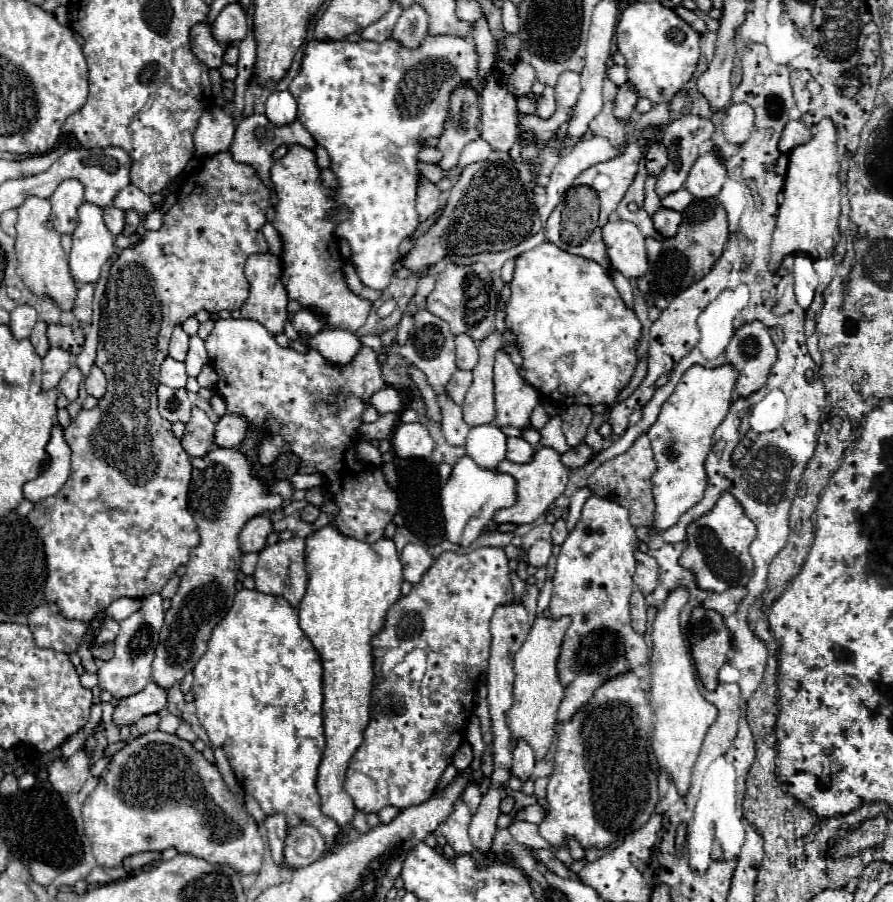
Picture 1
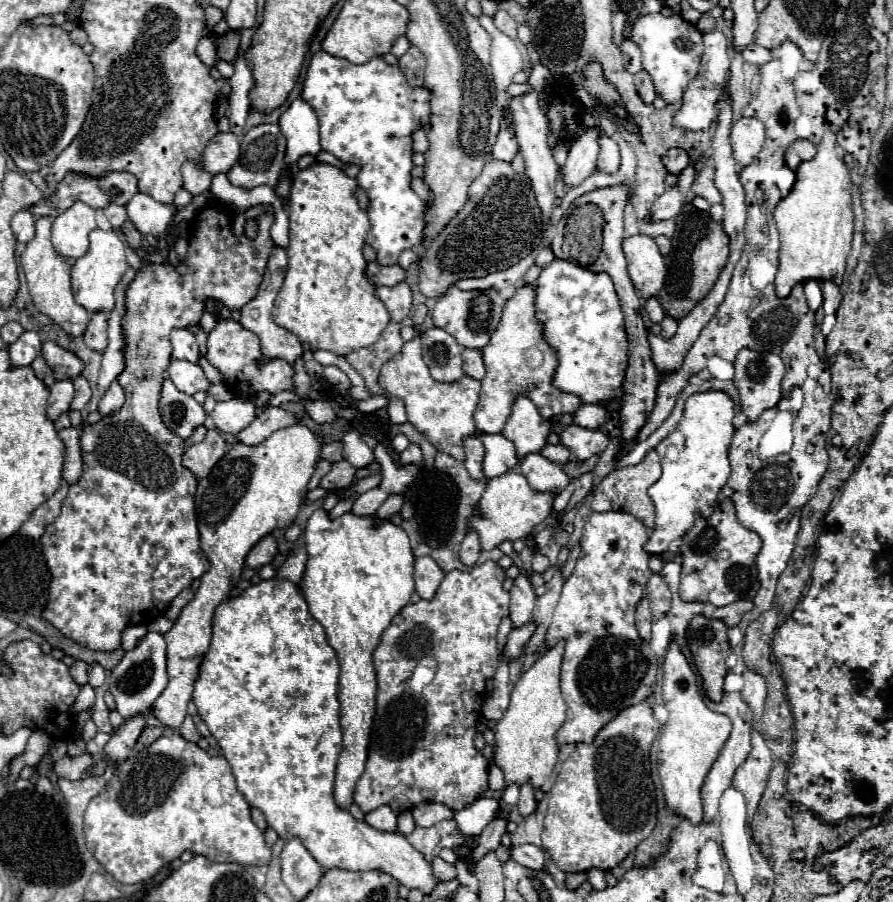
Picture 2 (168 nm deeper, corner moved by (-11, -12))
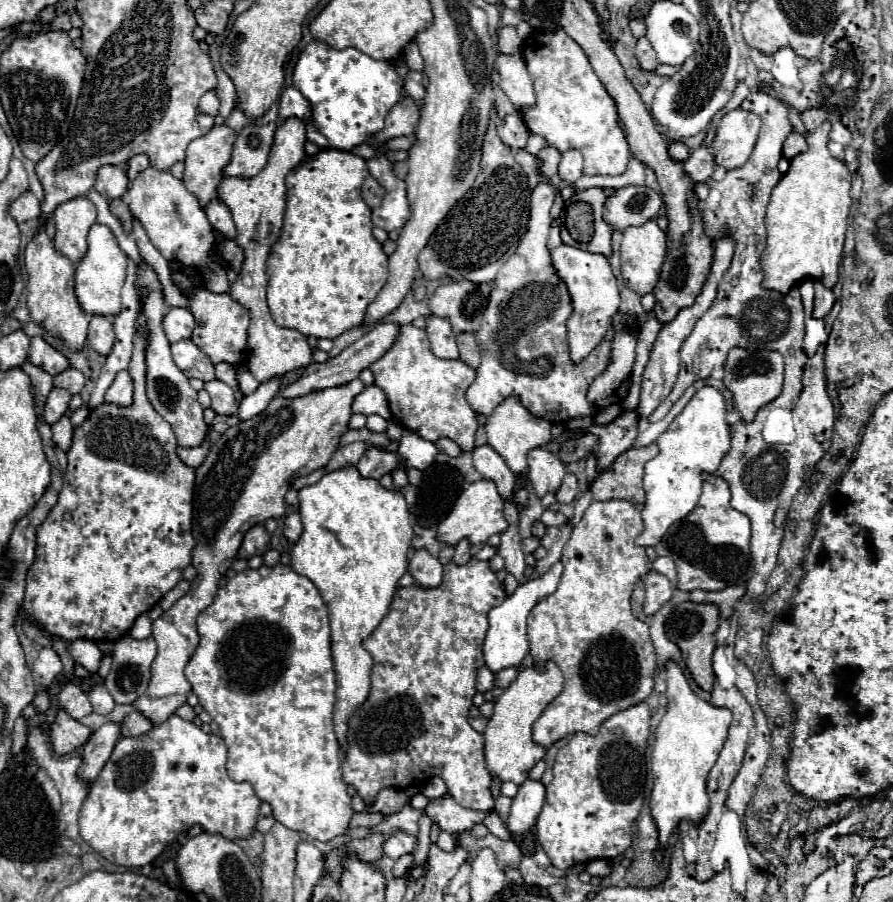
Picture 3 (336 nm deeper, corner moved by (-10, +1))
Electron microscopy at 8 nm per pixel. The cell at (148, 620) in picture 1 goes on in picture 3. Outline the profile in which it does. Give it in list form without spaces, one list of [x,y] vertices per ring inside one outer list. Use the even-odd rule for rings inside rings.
[[[123,635],[115,641],[111,653],[111,671],[105,679],[105,687],[115,703],[135,703],[151,679],[151,663],[157,657],[157,645],[153,637],[133,639]]]

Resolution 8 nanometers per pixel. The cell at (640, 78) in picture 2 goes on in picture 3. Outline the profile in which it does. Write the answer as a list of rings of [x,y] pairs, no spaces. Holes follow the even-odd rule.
[[[641,37],[641,39],[637,41],[635,57],[639,59],[639,63],[641,63],[641,69],[643,69],[643,71],[655,71],[655,69],[657,69],[655,51],[653,51],[653,47],[647,43],[647,39],[645,39],[645,37]]]

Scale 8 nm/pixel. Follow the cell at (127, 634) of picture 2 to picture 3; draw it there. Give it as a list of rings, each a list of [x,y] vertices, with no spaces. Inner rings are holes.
[[[147,613],[139,615],[133,623],[133,627],[129,629],[129,635],[135,637],[135,639],[147,639],[151,635],[151,619]]]

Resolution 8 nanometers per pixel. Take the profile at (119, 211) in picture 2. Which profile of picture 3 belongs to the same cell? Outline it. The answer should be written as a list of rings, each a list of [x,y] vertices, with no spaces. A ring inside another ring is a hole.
[[[101,167],[95,189],[107,199],[121,199],[127,191],[127,175],[119,167]]]

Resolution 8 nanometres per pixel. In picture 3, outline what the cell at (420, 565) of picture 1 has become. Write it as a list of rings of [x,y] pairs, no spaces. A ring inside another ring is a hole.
[[[417,549],[409,559],[409,573],[421,587],[437,587],[441,583],[443,565],[427,549]]]

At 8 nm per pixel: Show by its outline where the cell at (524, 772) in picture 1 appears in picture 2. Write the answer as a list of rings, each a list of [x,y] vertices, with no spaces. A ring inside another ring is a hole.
[[[530,784],[520,786],[520,800],[518,800],[518,812],[528,818],[536,810],[536,798],[534,798],[534,788]]]

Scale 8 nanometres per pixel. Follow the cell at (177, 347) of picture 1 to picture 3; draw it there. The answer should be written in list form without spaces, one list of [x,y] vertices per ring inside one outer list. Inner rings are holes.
[[[169,309],[169,313],[163,317],[163,329],[169,343],[191,339],[193,327],[195,319],[187,309]]]

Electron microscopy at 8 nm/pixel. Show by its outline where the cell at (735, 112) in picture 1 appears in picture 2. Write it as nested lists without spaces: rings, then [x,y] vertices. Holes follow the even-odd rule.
[[[740,118],[732,124],[730,144],[732,156],[740,168],[748,166],[760,152],[764,142],[764,124],[758,118]]]

